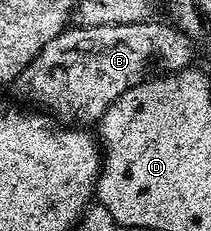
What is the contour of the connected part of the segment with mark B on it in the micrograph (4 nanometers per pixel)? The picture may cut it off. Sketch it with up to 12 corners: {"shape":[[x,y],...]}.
{"shape":[[153,21],[67,28],[16,80],[60,125],[92,127],[132,86],[192,63]]}

